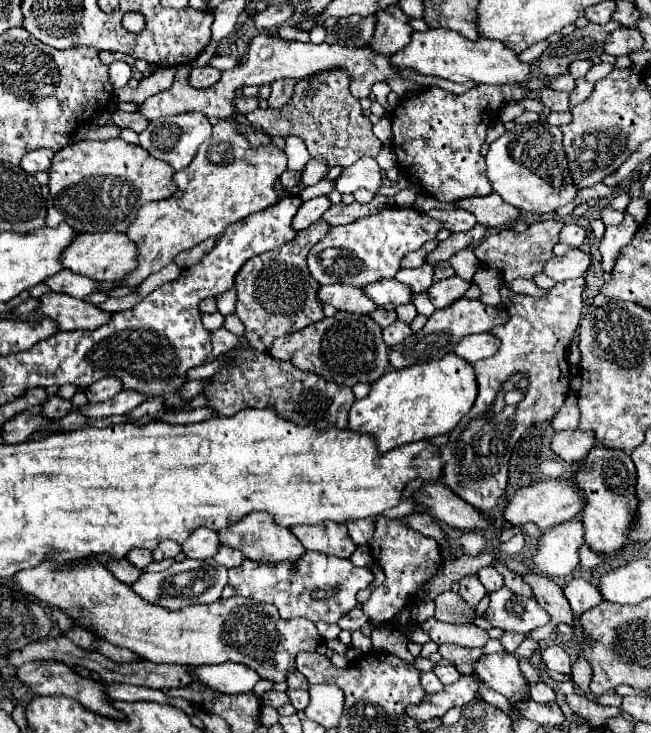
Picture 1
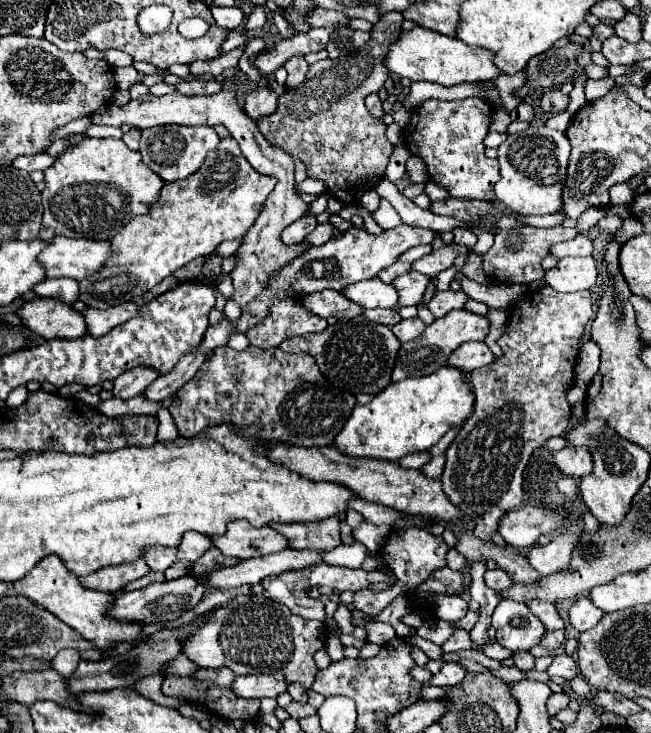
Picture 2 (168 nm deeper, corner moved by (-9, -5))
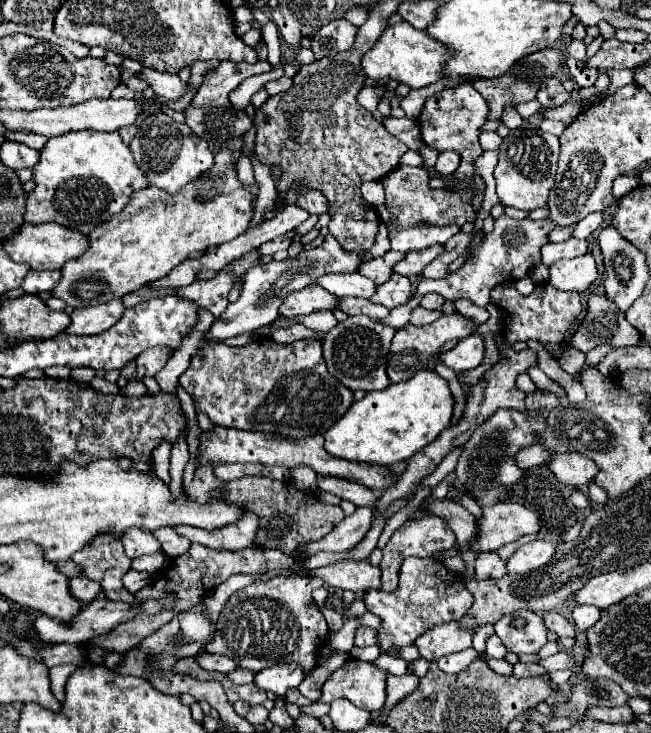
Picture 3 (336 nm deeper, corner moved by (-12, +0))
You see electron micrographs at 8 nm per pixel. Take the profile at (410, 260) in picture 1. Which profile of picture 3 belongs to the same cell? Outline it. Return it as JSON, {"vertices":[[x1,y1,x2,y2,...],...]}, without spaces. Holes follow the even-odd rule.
{"vertices":[[388,251,384,257,380,259,372,259,364,265,360,265,360,273,368,279,372,279,376,285,382,285,390,275,392,275,392,267,396,261,400,261,404,257,404,253,398,253,398,251]]}

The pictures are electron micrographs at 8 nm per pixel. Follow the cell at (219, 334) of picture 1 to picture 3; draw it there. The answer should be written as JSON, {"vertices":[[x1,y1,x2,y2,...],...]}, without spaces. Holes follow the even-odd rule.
{"vertices":[[328,235,322,245,314,247,310,251,302,251,296,259,288,257,282,261,270,261,268,265,256,265,256,267,248,269,248,273,244,275,244,289,242,289,240,299,236,303,230,303,228,309,224,311,224,315,214,321,212,329,206,335,206,341,210,341,210,339,224,341,224,339,240,335,240,333,254,333,258,327,274,323,280,317,278,307,280,307,280,301,284,299,284,295,288,295,290,291,296,291,296,289,304,289,306,285,312,285,316,277,326,275,326,273,354,273,354,271,358,271,360,257,362,257,360,253,340,249,336,245,336,239,332,235]]}

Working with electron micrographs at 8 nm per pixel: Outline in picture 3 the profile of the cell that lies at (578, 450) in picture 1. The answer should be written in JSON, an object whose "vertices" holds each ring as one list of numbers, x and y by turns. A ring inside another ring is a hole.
{"vertices":[[576,453,554,455,552,461,548,463,548,467,560,483,576,487,576,489,588,485,598,473,598,465,592,459,586,459]]}

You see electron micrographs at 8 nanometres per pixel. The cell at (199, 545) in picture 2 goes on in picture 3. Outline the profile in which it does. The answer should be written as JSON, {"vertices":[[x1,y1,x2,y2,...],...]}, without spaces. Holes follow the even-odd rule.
{"vertices":[[172,527,156,529,156,531,152,531,152,535,160,543,160,549,164,551,164,555,168,555,172,559,184,555,188,551,188,547,190,547,190,541,180,537,180,535,176,535,176,531,172,531]]}

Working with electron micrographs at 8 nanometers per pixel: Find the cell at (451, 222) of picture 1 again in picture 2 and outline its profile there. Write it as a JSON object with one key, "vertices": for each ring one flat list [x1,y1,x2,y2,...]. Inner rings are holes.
{"vertices":[[455,228,453,236,455,236,455,244,463,244,463,246,469,246,469,248,473,248,475,242,477,242,477,234,469,228]]}

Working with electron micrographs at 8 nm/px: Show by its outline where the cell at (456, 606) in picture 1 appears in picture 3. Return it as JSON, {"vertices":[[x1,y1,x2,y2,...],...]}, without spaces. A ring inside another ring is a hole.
{"vertices":[[408,557,400,567,400,585,394,593,384,591,368,591,364,593,366,609,382,619,378,627,378,647,382,651,402,649,412,645,418,635,424,635,428,629,462,619,474,603,472,593,466,589,464,579,452,571,448,571,440,561]]}

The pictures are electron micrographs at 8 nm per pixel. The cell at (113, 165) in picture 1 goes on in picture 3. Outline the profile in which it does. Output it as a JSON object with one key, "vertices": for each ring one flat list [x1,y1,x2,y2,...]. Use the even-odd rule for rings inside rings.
{"vertices":[[94,129,50,137,40,151,40,161,32,169,32,181,34,189,28,193,24,221,56,221,84,235,104,219,122,211,134,191,148,187,144,173,138,169,122,137,118,133,98,133]]}

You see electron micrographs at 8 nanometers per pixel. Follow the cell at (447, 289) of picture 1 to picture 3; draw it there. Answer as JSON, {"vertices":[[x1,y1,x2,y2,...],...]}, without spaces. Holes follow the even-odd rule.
{"vertices":[[426,293,422,299,420,299,420,307,424,307,424,309,442,309,442,305,444,305,444,297,440,297,440,295,436,295,436,293]]}

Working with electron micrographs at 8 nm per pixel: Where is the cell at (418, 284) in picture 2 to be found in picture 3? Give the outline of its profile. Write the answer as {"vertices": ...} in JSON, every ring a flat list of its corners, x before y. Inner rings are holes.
{"vertices":[[394,273,384,285,380,285,376,289,376,293,370,297,370,301,376,305,384,305,386,309,394,309,398,305,408,303,410,297,412,297,410,279,404,279,402,275]]}

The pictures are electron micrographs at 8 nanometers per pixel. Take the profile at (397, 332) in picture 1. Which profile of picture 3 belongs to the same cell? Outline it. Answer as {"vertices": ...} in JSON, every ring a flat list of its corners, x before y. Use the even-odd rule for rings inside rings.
{"vertices":[[416,307,412,311,412,317,410,317,410,323,412,325,430,325,432,321,436,321,442,313,440,311,428,311,428,309,422,309,422,307]]}

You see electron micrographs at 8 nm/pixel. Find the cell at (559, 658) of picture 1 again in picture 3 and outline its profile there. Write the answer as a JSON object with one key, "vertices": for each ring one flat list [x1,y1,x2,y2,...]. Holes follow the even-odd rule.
{"vertices":[[558,651,556,655,542,659,540,665,550,673,550,671,558,671,558,669,572,669,574,667,574,657,568,651]]}

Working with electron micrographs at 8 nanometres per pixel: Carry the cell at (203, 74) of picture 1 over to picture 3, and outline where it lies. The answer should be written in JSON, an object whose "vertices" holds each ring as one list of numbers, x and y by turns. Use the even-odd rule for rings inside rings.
{"vertices":[[146,67,136,75,142,81,146,81,148,87,154,91,154,95,158,95,162,101,178,101,188,91,188,85,182,83,178,79,178,75,162,75,162,73,146,69]]}

